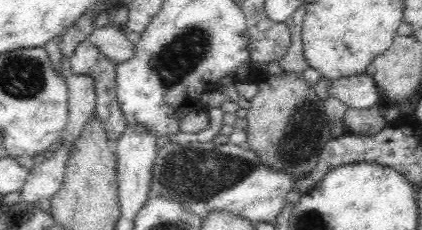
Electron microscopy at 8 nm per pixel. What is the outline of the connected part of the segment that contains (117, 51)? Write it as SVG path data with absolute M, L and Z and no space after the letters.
M113 23L96 28L87 39L112 62L120 64L134 56L135 44L126 36L126 31Z

